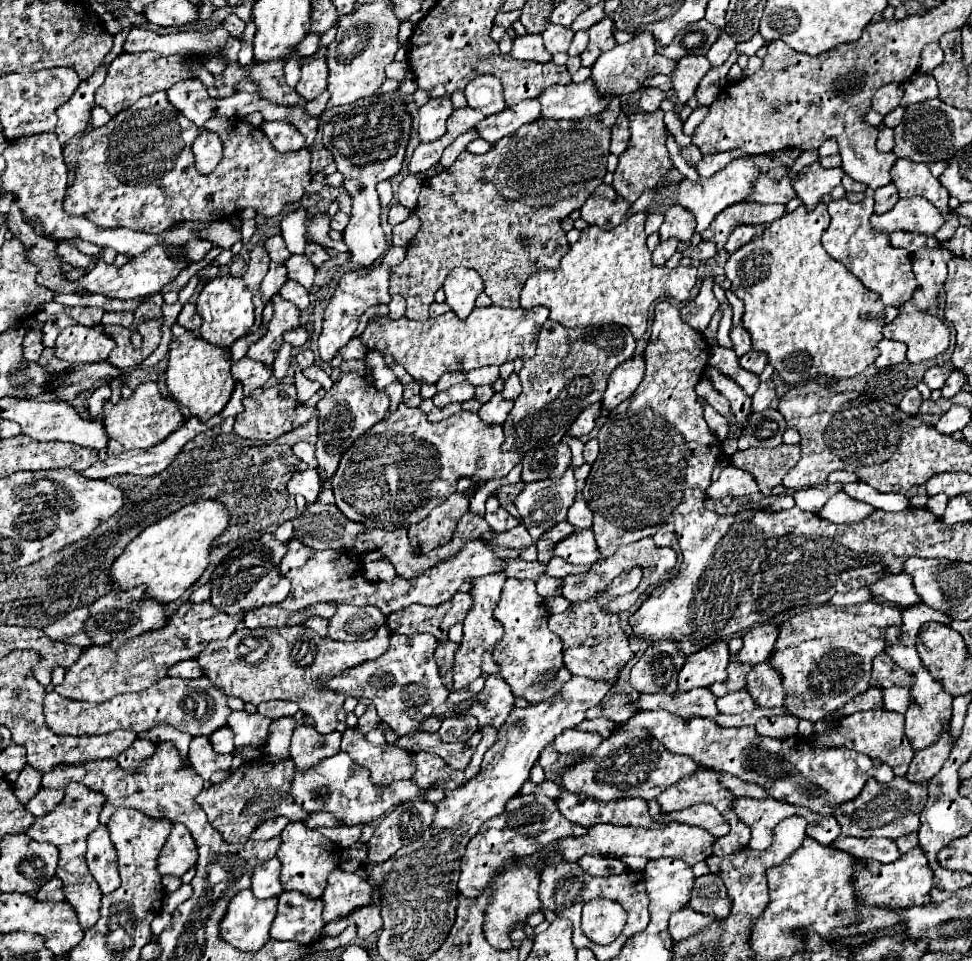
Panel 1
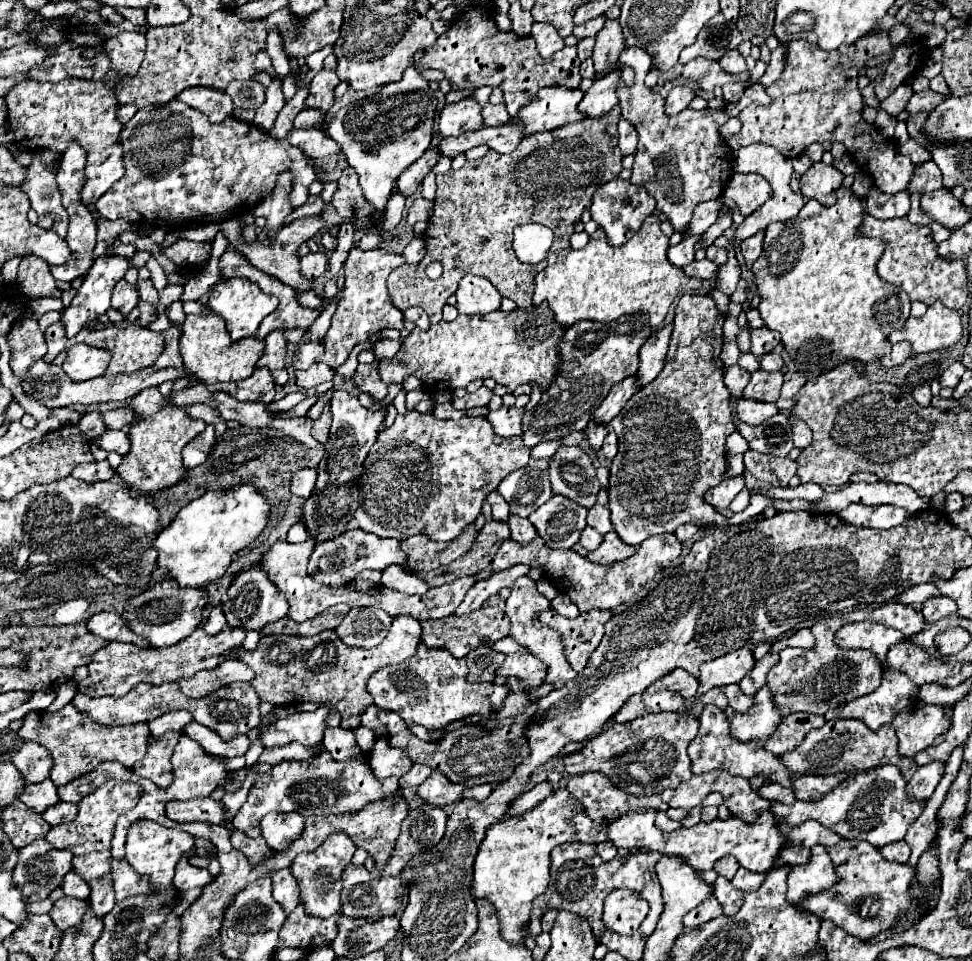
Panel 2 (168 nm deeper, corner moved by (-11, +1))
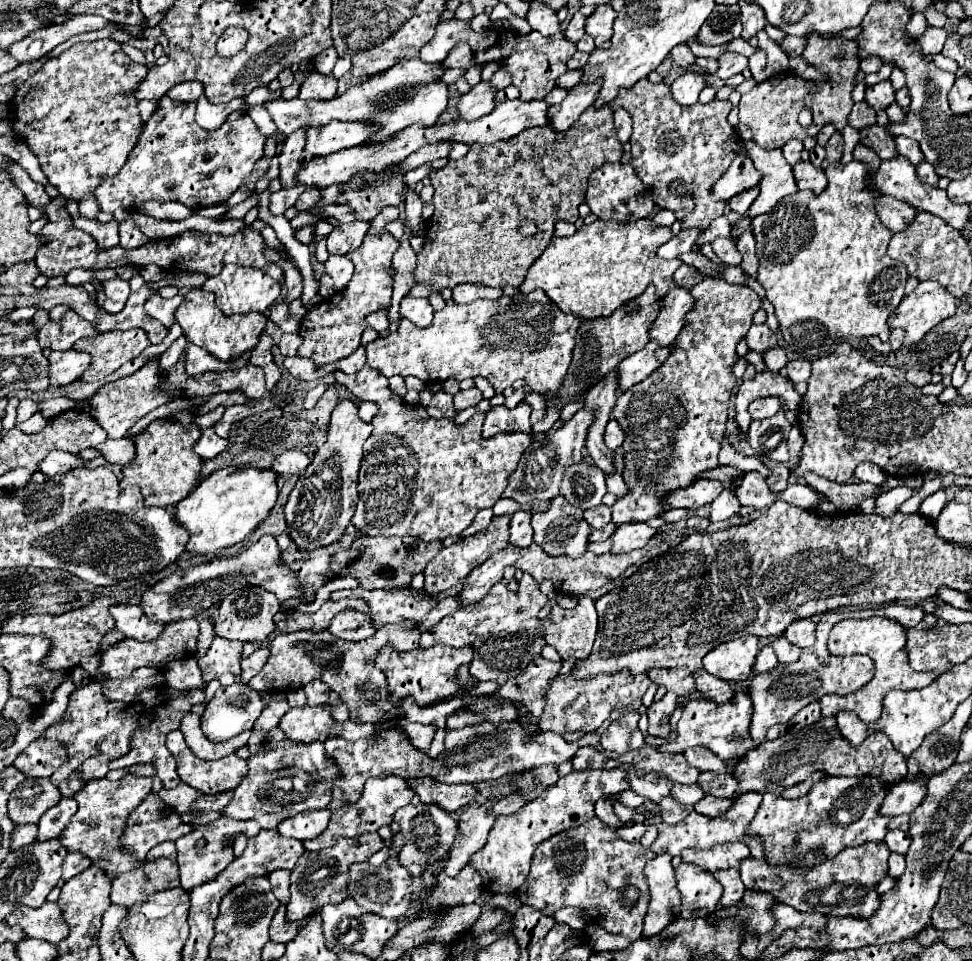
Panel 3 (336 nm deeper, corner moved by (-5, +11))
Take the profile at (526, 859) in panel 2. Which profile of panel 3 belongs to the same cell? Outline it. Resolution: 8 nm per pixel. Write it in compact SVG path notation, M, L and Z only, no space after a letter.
M586 768L580 772L574 770L568 776L560 778L558 784L544 790L538 800L528 802L516 814L500 816L488 834L486 846L480 852L476 852L470 860L470 866L474 866L482 874L484 890L492 892L492 894L516 892L530 872L530 860L532 860L534 848L540 842L544 842L564 830L582 826L586 820L594 818L594 804L598 798L602 798L606 792L620 794L628 788L630 788L630 784L628 784L626 770L620 770L620 768L616 768L616 770Z

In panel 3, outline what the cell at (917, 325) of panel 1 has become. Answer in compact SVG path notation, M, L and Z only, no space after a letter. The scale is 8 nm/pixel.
M920 282L918 288L910 294L906 294L900 302L898 308L892 310L890 318L888 318L888 326L890 328L902 328L906 332L906 338L904 338L904 344L916 344L924 338L926 332L930 332L936 324L940 324L942 320L954 316L956 312L956 298L950 296L950 292L938 284L938 282Z

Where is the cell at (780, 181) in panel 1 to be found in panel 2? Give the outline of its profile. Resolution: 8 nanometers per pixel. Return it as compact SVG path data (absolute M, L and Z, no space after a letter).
M734 174L724 188L724 196L736 202L742 216L748 216L768 200L768 182L758 174Z

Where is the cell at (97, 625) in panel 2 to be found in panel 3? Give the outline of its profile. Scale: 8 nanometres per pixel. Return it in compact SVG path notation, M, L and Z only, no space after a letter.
M132 604L112 606L110 612L116 620L116 628L120 632L124 632L128 638L134 638L140 642L148 642L148 640L158 638L158 634L166 626L164 622L154 622L154 620L146 618L144 610L140 606L132 606Z

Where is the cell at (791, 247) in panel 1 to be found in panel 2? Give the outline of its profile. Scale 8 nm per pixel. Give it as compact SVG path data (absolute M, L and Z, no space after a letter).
M840 188L834 206L822 206L816 200L808 200L796 218L772 222L766 228L762 256L752 264L754 282L760 294L758 312L764 326L780 332L780 346L790 354L794 368L808 378L816 378L836 368L836 364L870 364L888 356L888 334L900 330L910 316L910 300L904 290L880 280L876 274L876 262L884 250L884 242L878 238L860 238L856 234L862 220L860 216L860 198L850 190Z

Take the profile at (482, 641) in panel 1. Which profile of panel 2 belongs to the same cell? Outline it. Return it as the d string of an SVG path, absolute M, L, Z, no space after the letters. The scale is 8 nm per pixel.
M528 652L508 654L502 666L496 670L498 676L516 676L520 680L526 680L524 684L530 688L536 688L544 682L544 672L546 672L544 664Z

